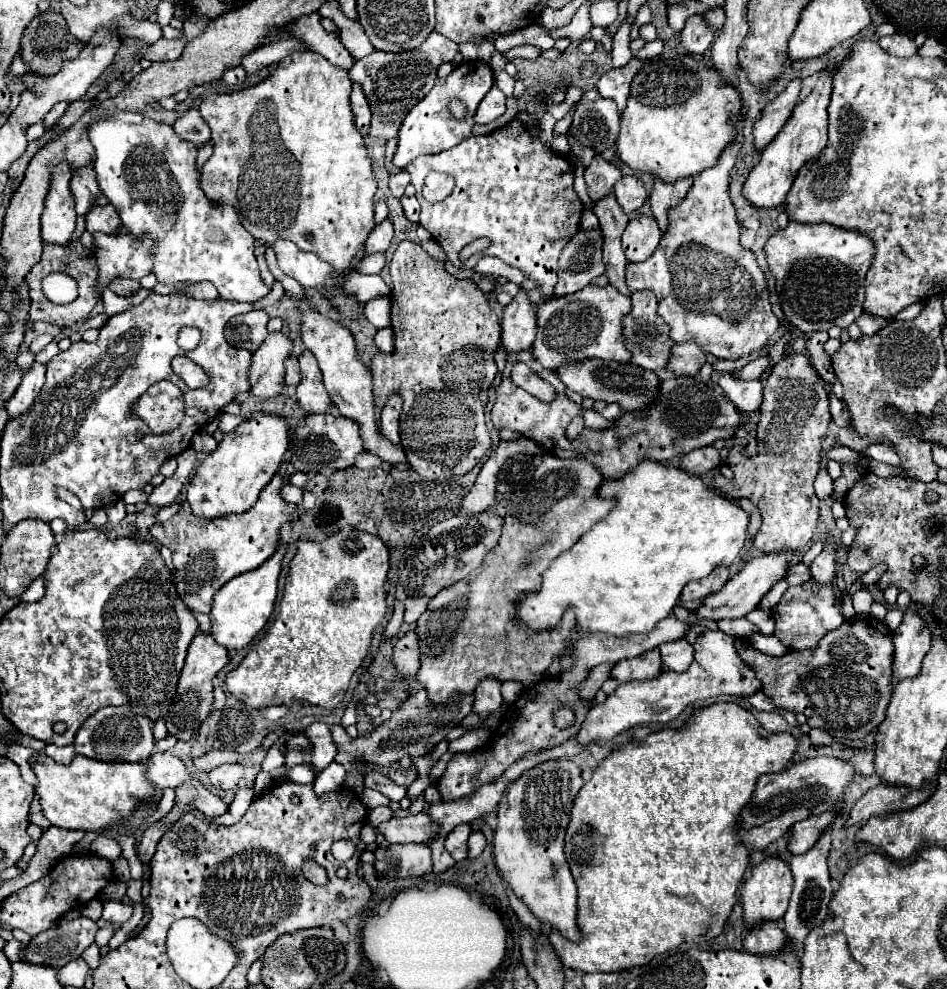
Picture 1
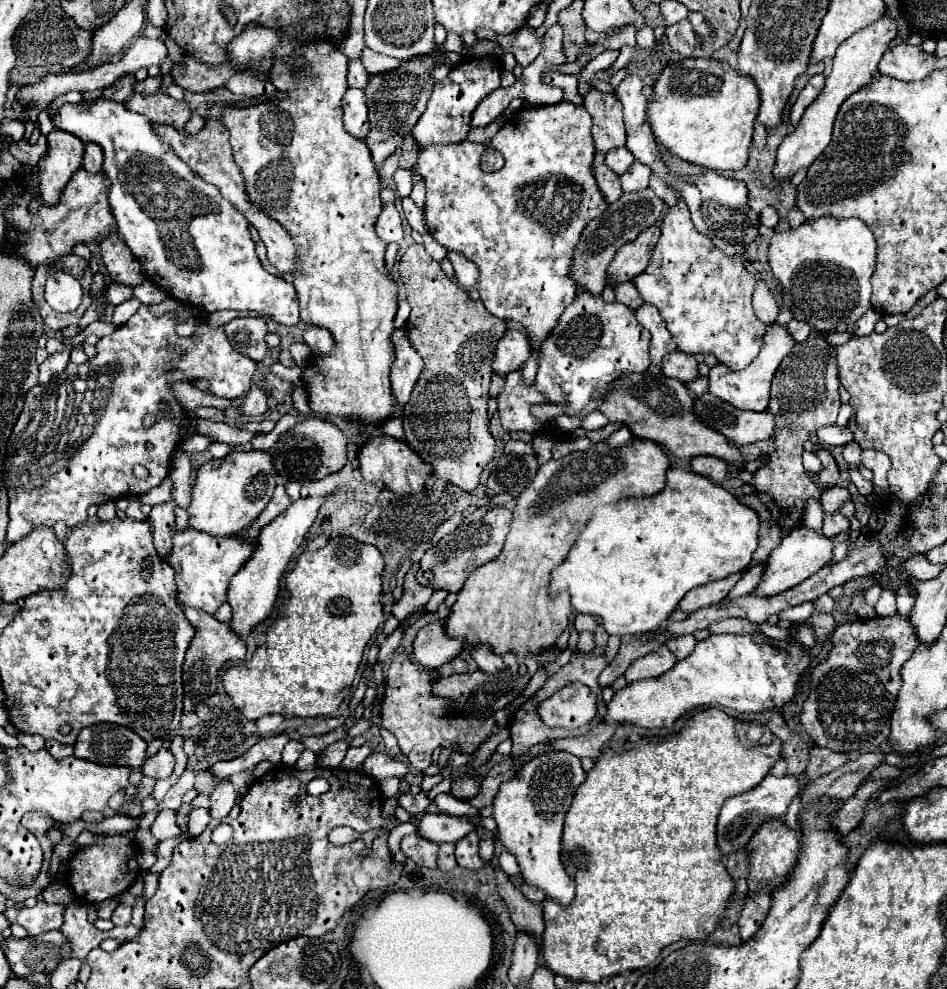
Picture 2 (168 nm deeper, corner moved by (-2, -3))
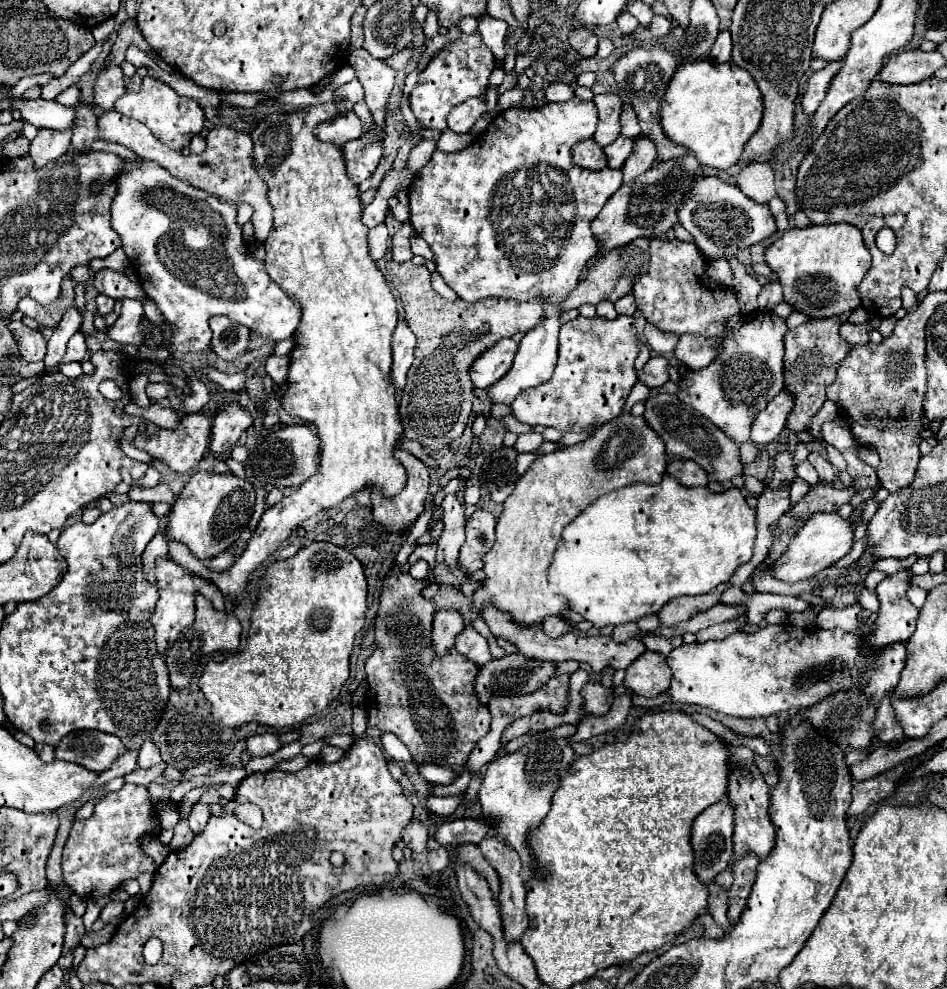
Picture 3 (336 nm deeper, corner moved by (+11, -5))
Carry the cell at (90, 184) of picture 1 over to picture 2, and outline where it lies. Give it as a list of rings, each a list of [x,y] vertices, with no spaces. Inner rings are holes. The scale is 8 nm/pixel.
[[[87,144],[83,168],[89,170],[91,174],[97,174],[97,172],[101,172],[101,164],[103,164],[103,150],[97,144]]]

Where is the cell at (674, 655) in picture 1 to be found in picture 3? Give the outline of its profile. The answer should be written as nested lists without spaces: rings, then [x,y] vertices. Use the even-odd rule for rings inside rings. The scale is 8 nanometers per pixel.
[[[648,634],[648,636],[644,638],[644,644],[646,644],[648,650],[656,650],[656,652],[668,656],[674,648],[682,646],[682,638],[680,638],[680,636],[664,638],[664,636],[650,636],[650,634]]]

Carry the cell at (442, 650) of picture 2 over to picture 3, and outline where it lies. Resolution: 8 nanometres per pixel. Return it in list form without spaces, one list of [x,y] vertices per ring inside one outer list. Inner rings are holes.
[[[456,608],[438,610],[434,616],[432,640],[438,656],[448,654],[454,648],[454,638],[464,630],[464,618]]]

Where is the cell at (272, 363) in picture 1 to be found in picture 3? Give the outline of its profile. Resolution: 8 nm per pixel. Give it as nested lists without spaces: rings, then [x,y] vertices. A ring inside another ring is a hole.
[[[226,404],[214,418],[212,442],[210,442],[212,456],[220,458],[224,452],[236,446],[242,432],[250,426],[252,426],[252,416],[246,408],[236,406],[236,404]]]

